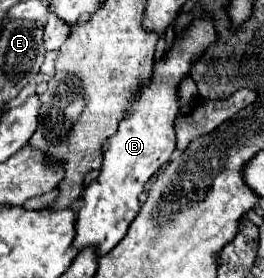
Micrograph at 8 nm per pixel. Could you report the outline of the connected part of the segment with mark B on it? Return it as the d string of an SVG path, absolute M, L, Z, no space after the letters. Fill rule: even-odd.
M209 17L195 19L193 25L187 27L183 39L173 45L173 49L161 63L155 65L151 85L141 89L139 101L119 123L117 133L105 143L101 173L85 189L83 207L79 209L77 215L77 227L75 227L77 235L73 247L85 249L89 245L95 245L99 249L99 255L105 255L123 239L131 221L141 209L139 195L143 193L145 183L159 171L163 163L169 161L171 153L175 151L173 121L179 113L179 103L177 103L179 81L189 73L191 61L199 57L201 51L205 51L207 45L215 41L215 37L217 37L215 25Z

